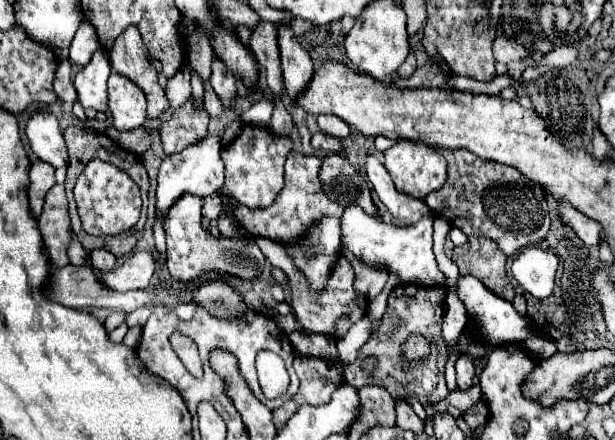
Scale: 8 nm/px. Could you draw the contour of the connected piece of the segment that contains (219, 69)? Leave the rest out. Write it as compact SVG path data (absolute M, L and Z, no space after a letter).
M213 56L213 64L211 64L211 86L219 94L225 106L231 106L235 102L237 78L233 72L229 72L229 68L217 56Z

